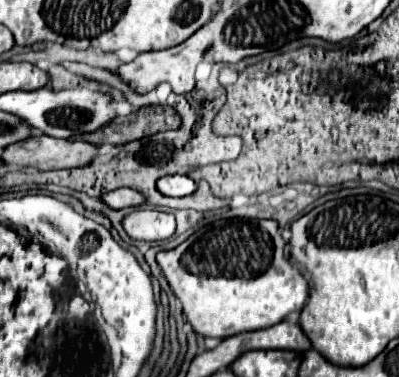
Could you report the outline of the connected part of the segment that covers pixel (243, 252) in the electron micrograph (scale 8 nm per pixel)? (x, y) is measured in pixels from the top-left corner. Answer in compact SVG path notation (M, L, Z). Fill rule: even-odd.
M217 220L191 234L177 248L159 252L157 264L163 270L173 294L183 304L187 322L199 336L229 338L239 332L269 328L281 322L289 312L301 310L309 296L309 282L299 268L289 264L289 258L285 256L285 242L277 232L275 220Z

